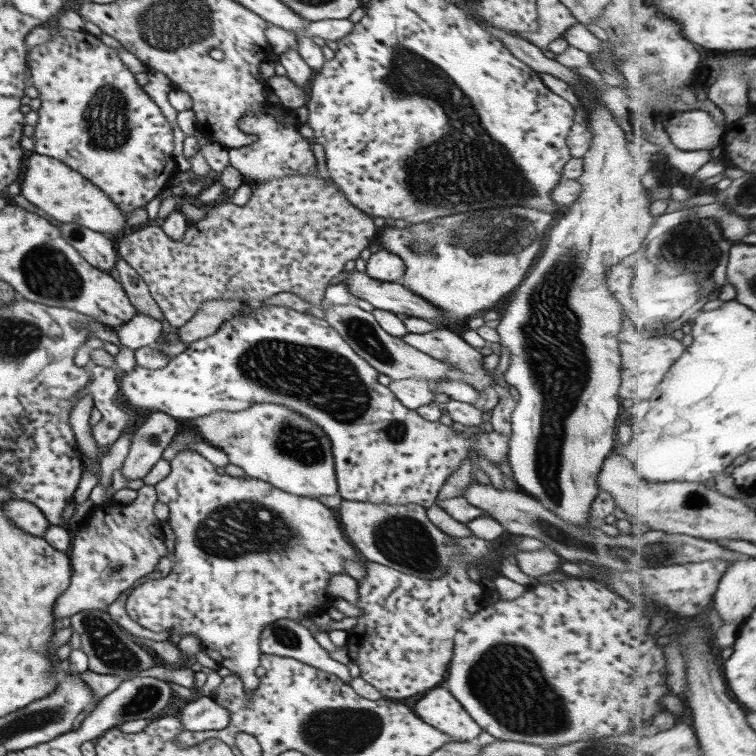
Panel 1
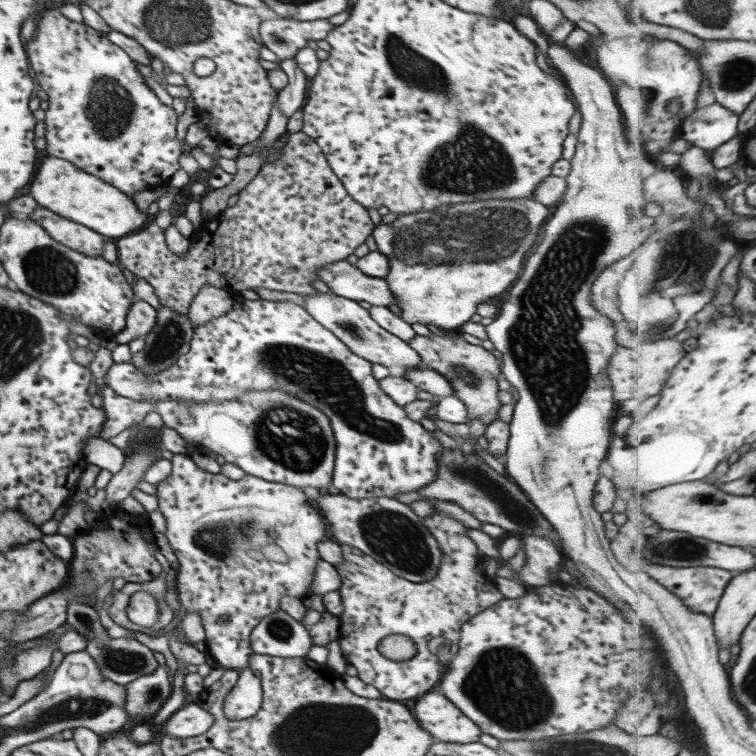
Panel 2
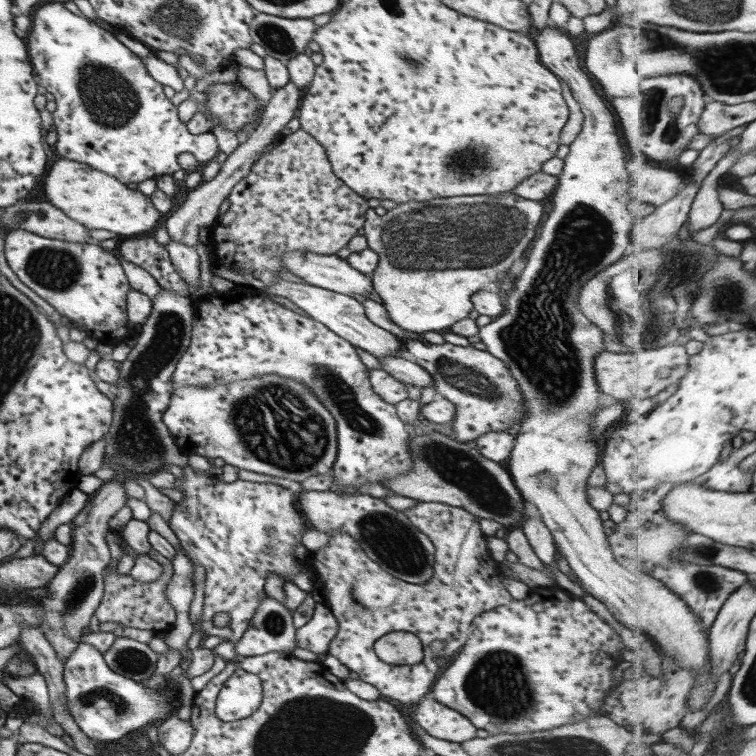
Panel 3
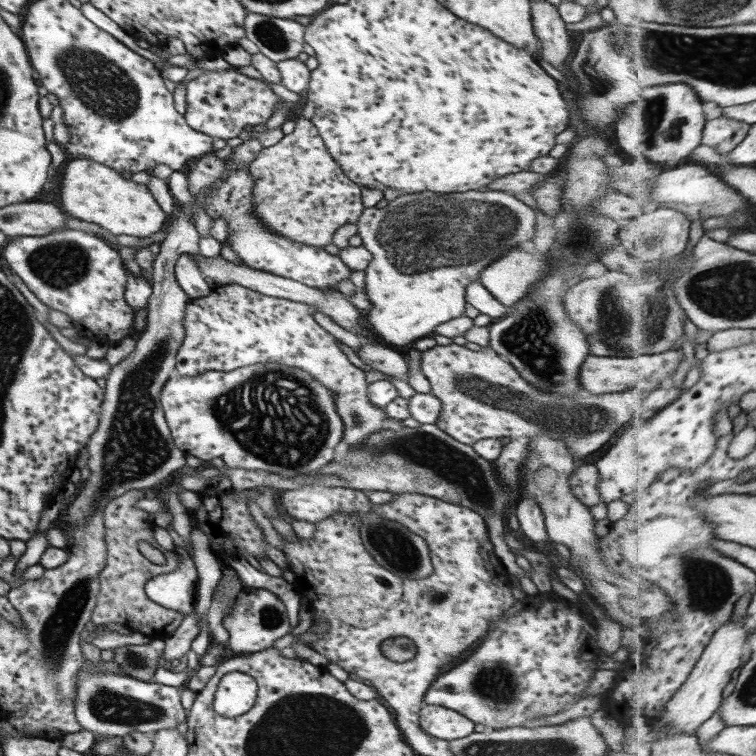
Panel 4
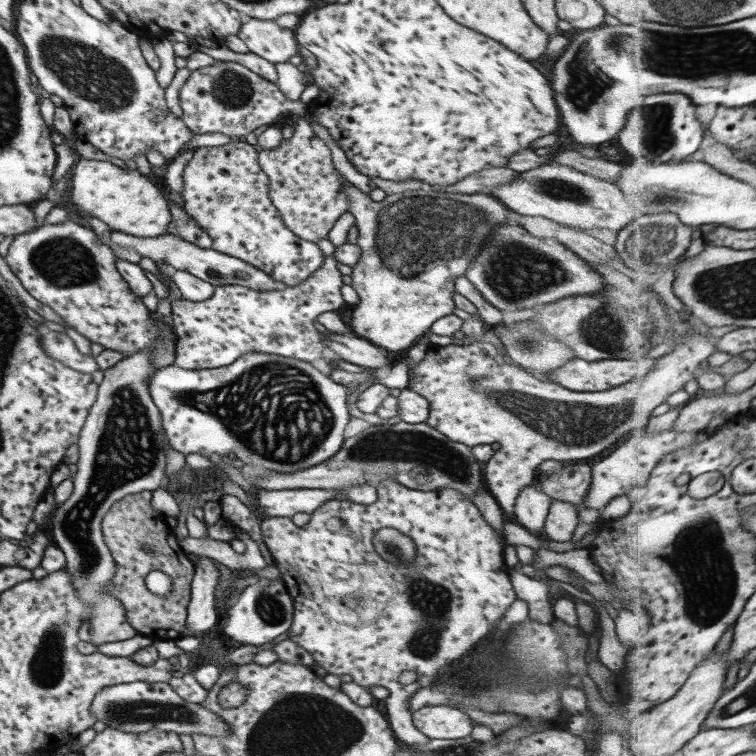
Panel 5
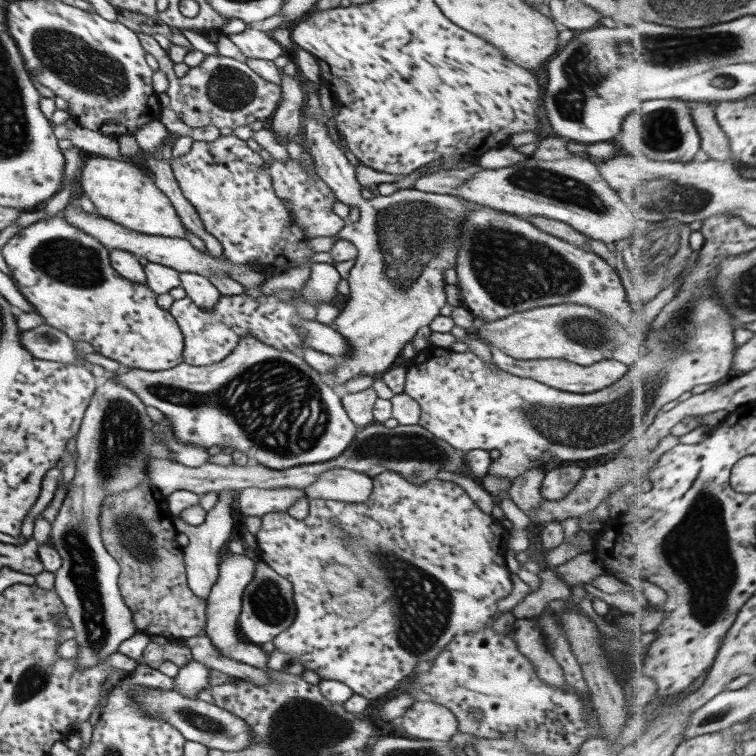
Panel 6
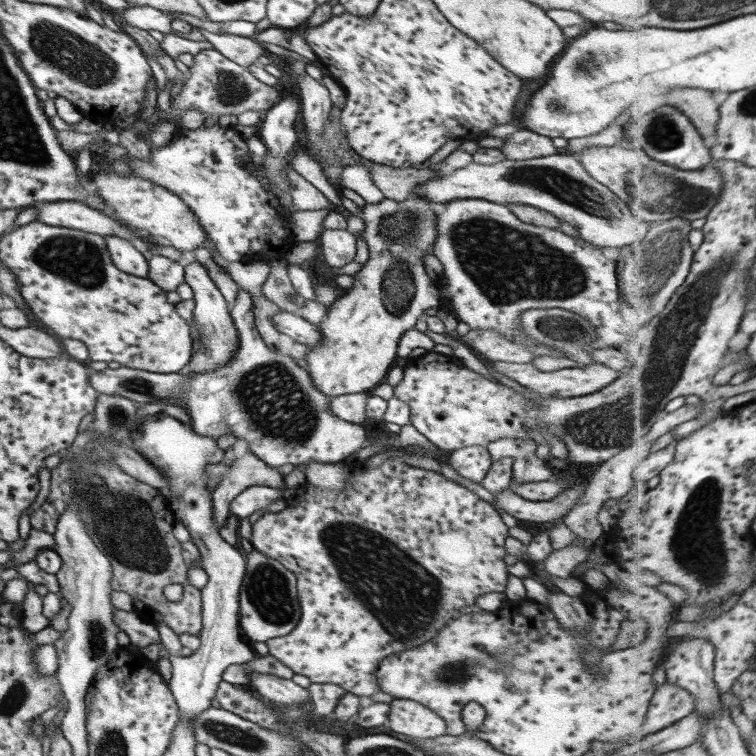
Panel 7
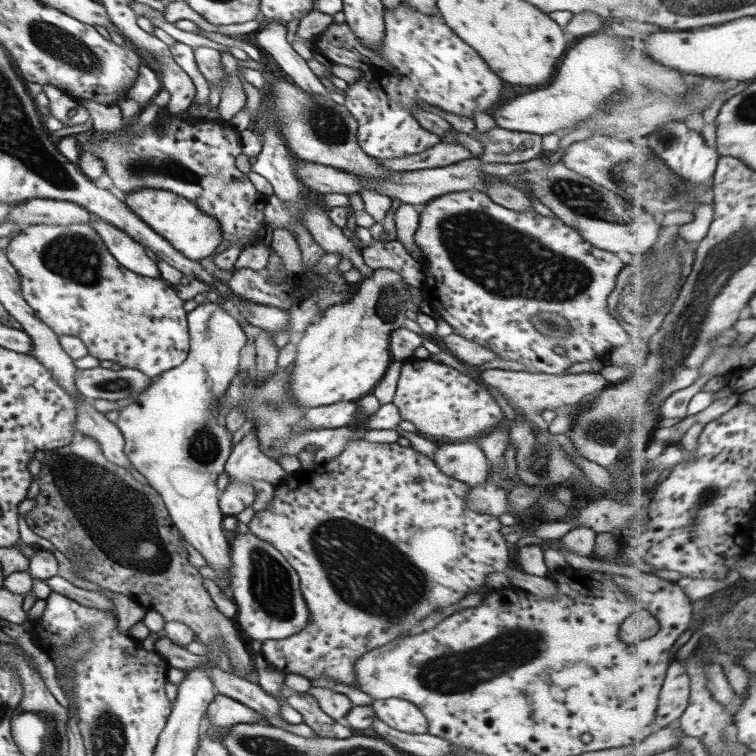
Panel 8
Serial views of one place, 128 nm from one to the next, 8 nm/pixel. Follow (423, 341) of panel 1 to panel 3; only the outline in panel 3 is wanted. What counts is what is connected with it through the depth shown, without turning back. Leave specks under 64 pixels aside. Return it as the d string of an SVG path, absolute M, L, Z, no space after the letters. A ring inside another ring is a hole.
M418 338L406 342L406 350L416 357L416 362L425 368L433 378L434 388L445 399L455 404L455 419L450 423L456 434L456 440L464 443L477 439L480 435L507 431L510 426L518 427L523 417L523 396L509 368L480 345L457 346L451 343L424 343Z

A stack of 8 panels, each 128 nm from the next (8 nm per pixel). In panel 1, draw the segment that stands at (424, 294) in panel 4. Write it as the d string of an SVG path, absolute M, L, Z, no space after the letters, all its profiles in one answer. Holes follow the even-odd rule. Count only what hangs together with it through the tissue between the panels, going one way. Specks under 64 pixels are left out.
M497 206L476 212L438 217L418 224L408 223L404 229L386 226L376 239L382 249L398 254L406 265L404 277L398 283L409 288L415 295L443 310L449 322L470 319L496 306L506 294L514 291L539 256L546 238L546 230L557 215L524 206Z

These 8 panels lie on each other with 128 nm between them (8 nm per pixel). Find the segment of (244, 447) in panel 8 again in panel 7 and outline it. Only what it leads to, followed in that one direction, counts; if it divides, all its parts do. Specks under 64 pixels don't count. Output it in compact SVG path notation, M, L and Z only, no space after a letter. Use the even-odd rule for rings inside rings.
M246 453L241 458L236 458L234 464L229 466L228 475L222 477L219 486L212 493L212 499L214 500L214 525L220 529L226 525L226 521L231 516L230 503L232 499L240 495L246 488L250 486L270 486L270 488L276 488L276 490L285 490L288 488L285 484L285 469L270 466L263 460L260 460L254 453Z

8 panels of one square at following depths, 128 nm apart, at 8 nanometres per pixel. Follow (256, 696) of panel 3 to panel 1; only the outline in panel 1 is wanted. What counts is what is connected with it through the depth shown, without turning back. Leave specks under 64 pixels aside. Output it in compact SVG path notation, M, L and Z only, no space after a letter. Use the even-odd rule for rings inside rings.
M188 449L180 451L171 461L170 474L164 480L153 486L156 490L157 500L168 506L169 518L167 522L174 530L175 534L175 550L174 550L174 565L170 574L160 580L148 581L136 587L127 598L126 612L136 624L140 624L148 631L152 632L170 632L171 634L180 634L183 636L196 636L201 640L201 648L208 655L228 668L234 674L238 675L245 686L246 691L249 690L250 697L252 691L260 684L261 679L261 654L260 648L261 634L266 626L280 619L301 620L304 618L312 618L326 612L331 606L335 596L327 589L328 581L333 574L339 572L344 573L344 562L346 560L354 560L354 562L364 562L364 558L360 553L348 542L343 526L338 522L338 518L333 509L324 506L318 499L310 499L304 496L295 496L288 492L283 492L281 489L275 488L272 484L264 480L257 480L250 476L244 478L234 478L219 474L216 472L216 466L208 461L204 456L197 451Z

